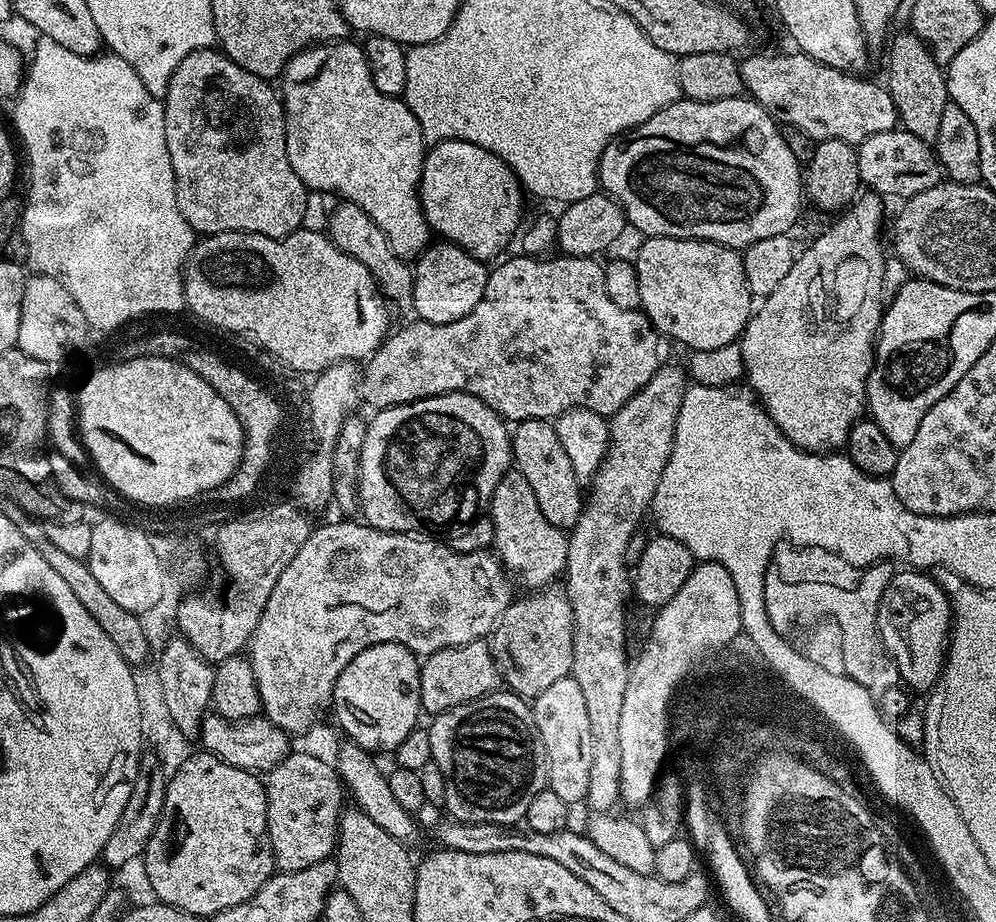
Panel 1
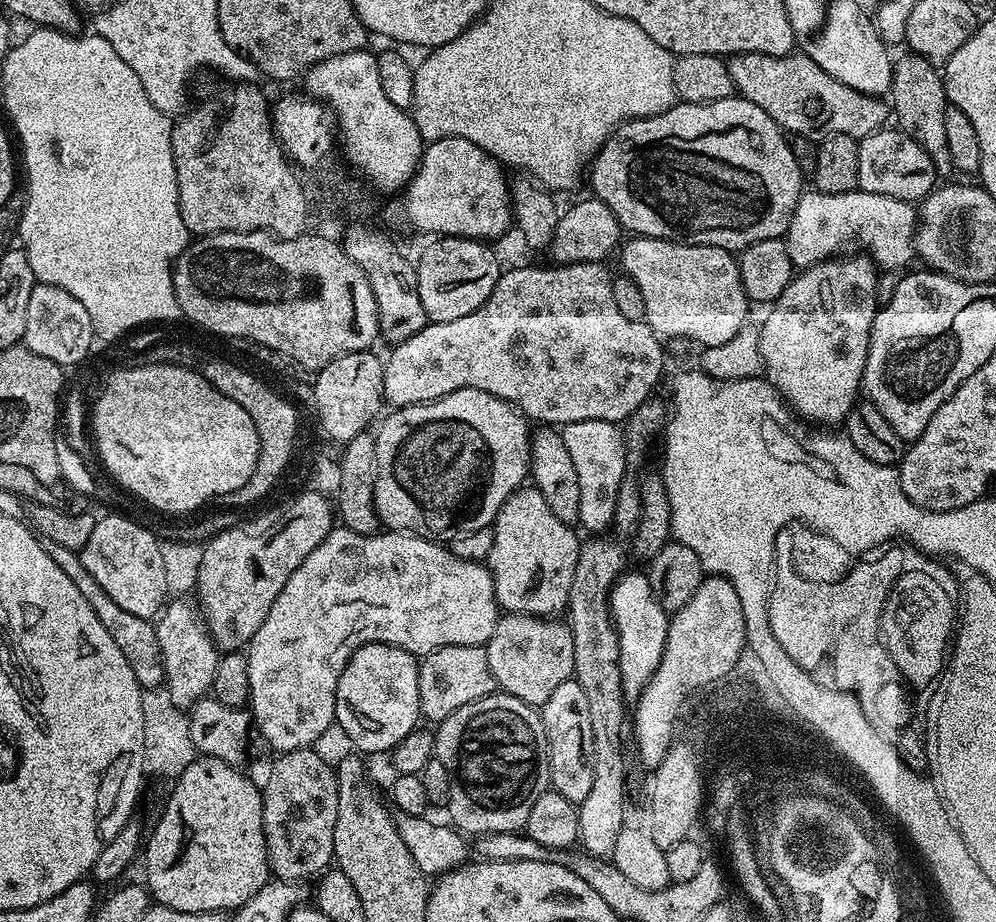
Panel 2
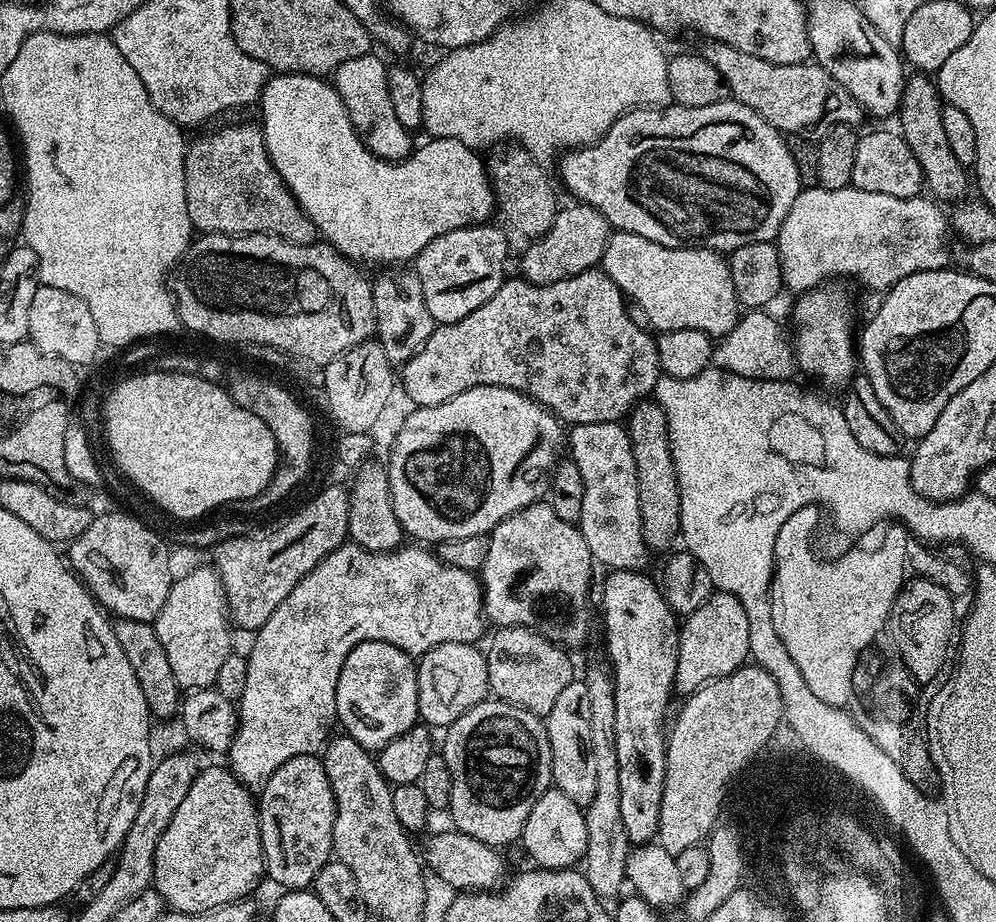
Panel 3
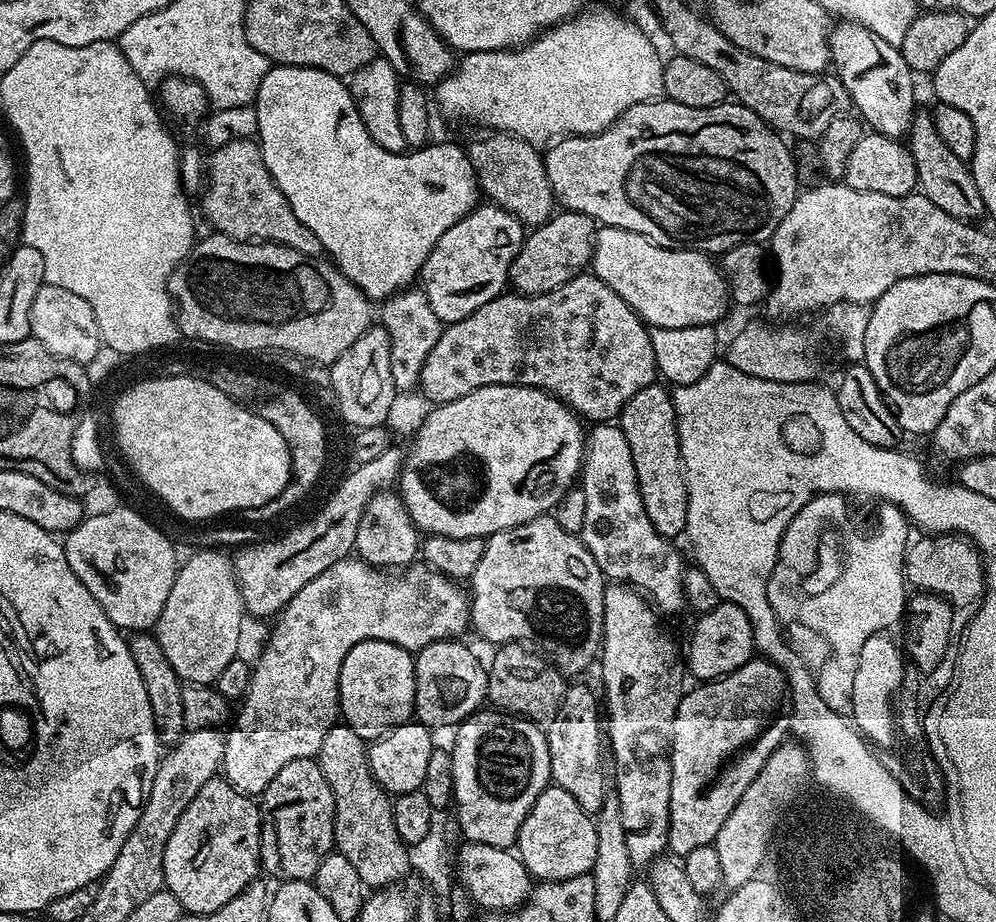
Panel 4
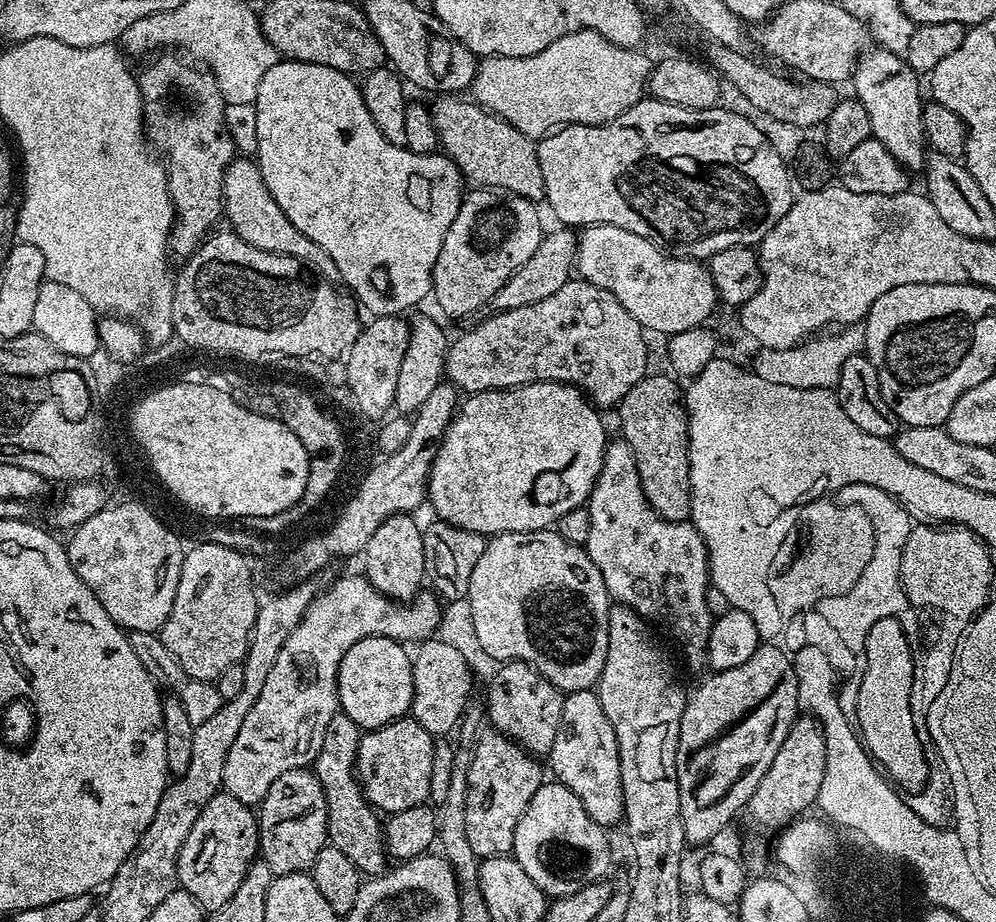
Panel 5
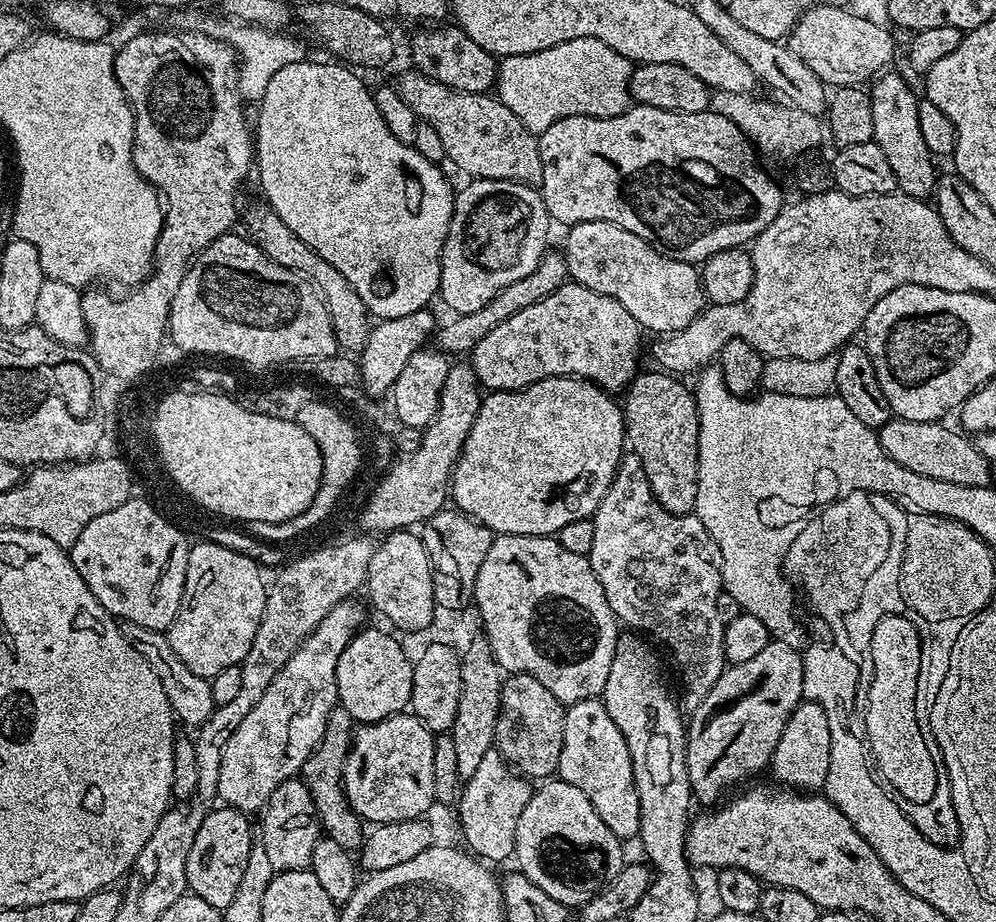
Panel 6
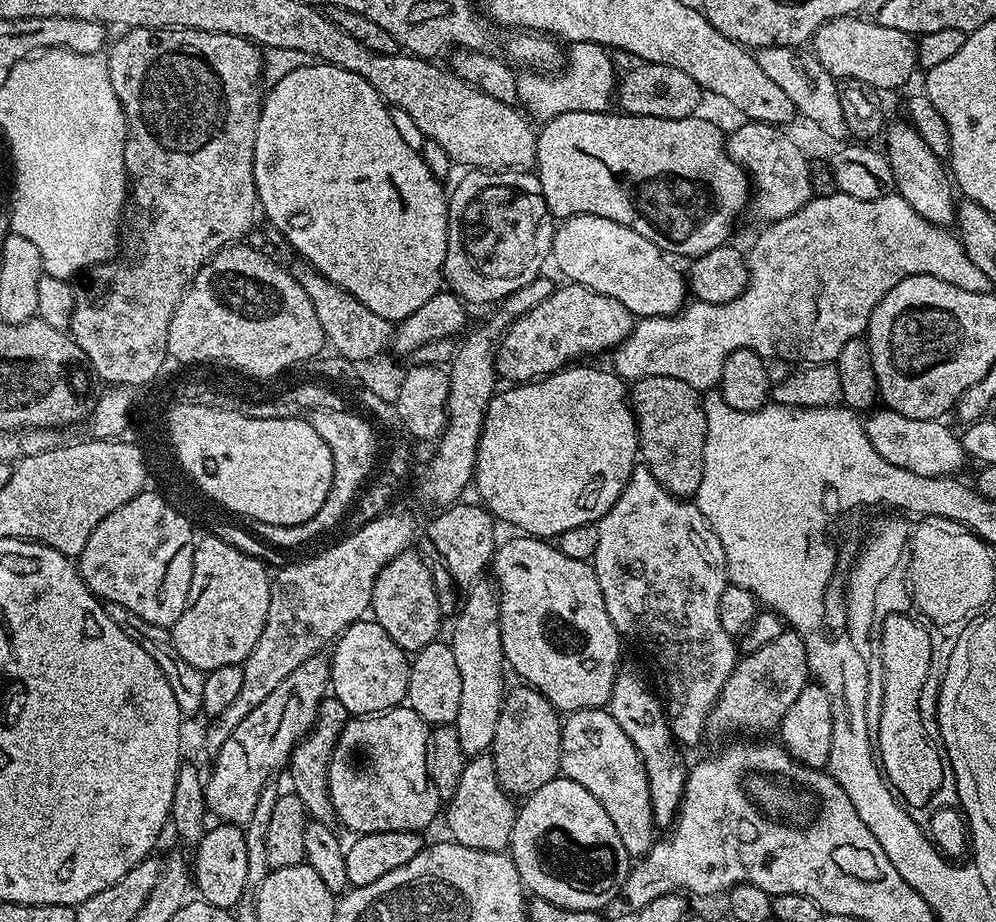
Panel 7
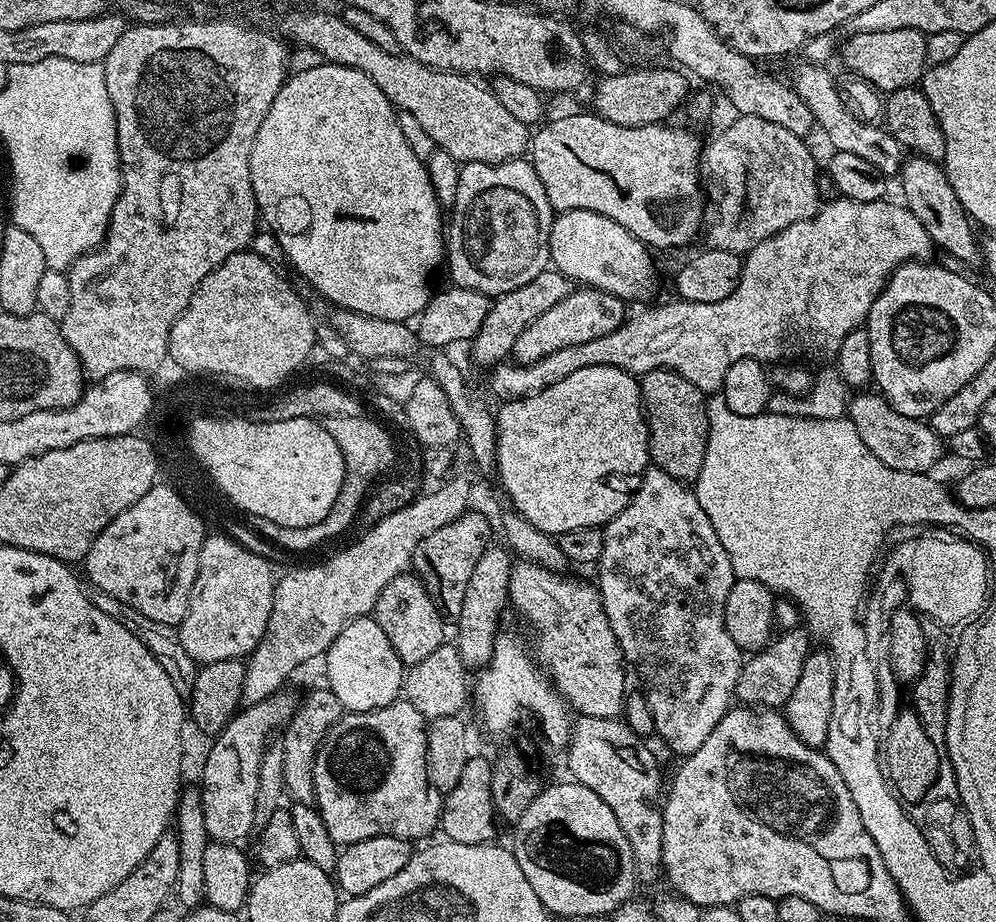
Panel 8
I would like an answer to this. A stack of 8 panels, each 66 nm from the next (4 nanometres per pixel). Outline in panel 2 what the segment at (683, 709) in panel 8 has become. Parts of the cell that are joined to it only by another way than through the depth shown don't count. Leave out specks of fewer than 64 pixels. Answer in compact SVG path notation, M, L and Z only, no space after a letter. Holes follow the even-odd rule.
M605 420L570 422L569 424L563 425L563 427L559 429L559 433L560 437L562 438L562 442L566 442L566 450L570 453L570 462L574 462L574 471L578 474L578 490L580 491L578 494L578 510L580 511L580 518L578 521L579 527L581 529L584 527L586 531L592 532L588 534L604 534L600 532L604 532L607 530L607 528L611 529L613 527L612 519L616 513L616 499L618 498L621 488L625 487L626 484L626 480L624 480L624 471L626 471L628 468L628 455L630 455L630 449L626 443L625 433L622 431L620 424L611 424Z

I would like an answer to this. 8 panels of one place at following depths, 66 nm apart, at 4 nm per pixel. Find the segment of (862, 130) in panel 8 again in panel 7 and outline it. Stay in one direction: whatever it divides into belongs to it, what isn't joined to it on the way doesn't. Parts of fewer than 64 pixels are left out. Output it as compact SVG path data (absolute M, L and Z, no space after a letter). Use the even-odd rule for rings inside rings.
M786 46L758 48L755 49L754 55L763 72L790 97L790 102L794 102L801 117L805 116L810 123L817 124L832 140L849 139L850 133L846 126L846 118L842 118L840 105L841 85L835 76L828 73L826 66L822 66L822 62L818 62L816 57L807 51Z

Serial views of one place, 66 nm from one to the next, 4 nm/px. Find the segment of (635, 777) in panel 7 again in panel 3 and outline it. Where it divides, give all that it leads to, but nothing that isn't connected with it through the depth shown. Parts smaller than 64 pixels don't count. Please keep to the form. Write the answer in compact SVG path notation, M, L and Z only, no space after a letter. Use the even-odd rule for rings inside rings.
M573 678L570 686L558 694L546 718L546 727L554 787L575 804L586 806L594 798L598 777L594 774L594 754L590 748L590 690L583 679Z

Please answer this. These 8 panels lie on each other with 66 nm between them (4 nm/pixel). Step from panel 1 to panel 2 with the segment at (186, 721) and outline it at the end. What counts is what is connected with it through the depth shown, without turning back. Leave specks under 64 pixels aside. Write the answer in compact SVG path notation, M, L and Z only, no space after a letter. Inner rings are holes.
M173 599L163 609L162 615L155 621L155 625L160 657L164 667L163 687L166 689L166 695L173 706L187 710L211 693L214 670L218 666L221 653L208 634L208 626L204 623L204 617L199 607L191 599Z

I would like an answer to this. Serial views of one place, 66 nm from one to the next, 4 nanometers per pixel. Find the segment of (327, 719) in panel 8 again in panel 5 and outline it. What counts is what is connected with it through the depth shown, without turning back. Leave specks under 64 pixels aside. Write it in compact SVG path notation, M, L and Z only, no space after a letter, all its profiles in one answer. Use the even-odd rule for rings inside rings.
M337 711L326 726L322 750L316 756L314 771L326 794L328 807L328 839L331 847L342 850L361 873L379 876L389 867L382 816L364 796L360 781L356 779L356 755L362 730L345 712Z

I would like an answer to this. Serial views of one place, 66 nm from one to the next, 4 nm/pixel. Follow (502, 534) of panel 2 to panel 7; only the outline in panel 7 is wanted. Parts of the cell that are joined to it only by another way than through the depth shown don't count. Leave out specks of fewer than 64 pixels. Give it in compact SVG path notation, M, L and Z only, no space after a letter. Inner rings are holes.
M516 534L513 540L508 540L505 544L503 541L496 551L492 553L490 561L491 572L493 576L491 576L491 579L494 581L494 587L499 597L501 648L504 651L507 667L509 669L513 668L524 679L521 681L525 685L538 689L561 713L577 712L583 708L604 708L612 693L617 671L621 667L620 644L622 645L622 637L616 631L614 622L610 622L610 614L606 614L606 602L602 598L602 586L598 586L596 571L592 569L591 563L578 558L566 558L566 554L562 554L562 550L558 550L555 543L549 542L547 539L527 534Z

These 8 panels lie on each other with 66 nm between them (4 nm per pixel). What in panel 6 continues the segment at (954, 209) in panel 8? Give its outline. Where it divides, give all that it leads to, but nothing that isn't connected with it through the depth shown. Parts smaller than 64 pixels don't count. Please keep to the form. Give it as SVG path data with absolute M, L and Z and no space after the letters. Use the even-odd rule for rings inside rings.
M885 71L870 88L874 106L872 139L880 147L882 154L886 154L890 170L894 170L899 191L906 196L928 198L936 191L938 171L936 172L937 161L930 146L926 146L926 138L922 138L922 126L918 126L920 100L912 93L911 86L898 73L892 71Z

